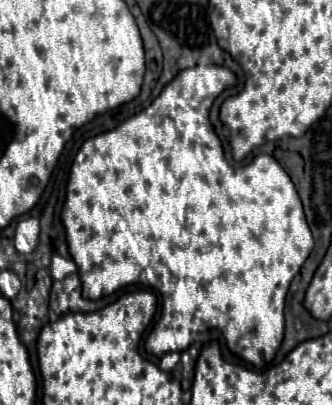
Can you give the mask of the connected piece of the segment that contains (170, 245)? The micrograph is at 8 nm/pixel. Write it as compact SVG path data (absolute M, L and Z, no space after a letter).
M194 66L188 70L182 70L162 92L160 96L140 114L128 118L120 126L116 126L110 132L104 132L100 136L94 136L86 140L76 154L70 170L70 190L66 190L66 202L62 210L62 222L66 228L66 240L70 254L78 266L80 280L82 280L82 294L84 298L98 300L102 296L110 296L120 288L126 288L130 284L148 286L154 288L156 294L162 298L162 322L156 322L152 334L146 338L146 352L154 356L164 356L168 352L184 352L190 348L200 336L206 340L218 340L224 342L226 348L242 358L244 362L252 364L254 368L262 370L266 368L272 358L276 356L282 340L284 340L284 302L290 288L292 278L300 272L302 264L310 256L314 248L312 232L306 224L306 216L302 210L302 202L298 200L298 192L290 180L290 176L284 172L284 168L268 154L256 156L246 168L232 168L222 152L222 144L210 124L210 106L212 102L226 90L236 86L236 76L224 68L224 66Z

